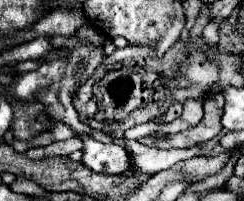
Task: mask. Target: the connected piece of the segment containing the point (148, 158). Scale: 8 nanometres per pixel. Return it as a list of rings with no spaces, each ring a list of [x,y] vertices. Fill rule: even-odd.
[[[128,140],[128,150],[130,150],[132,162],[134,162],[134,174],[140,174],[140,172],[156,174],[160,170],[172,168],[180,160],[188,160],[188,158],[202,154],[200,146],[192,146],[188,150],[156,150],[156,148],[148,148],[136,140]]]

